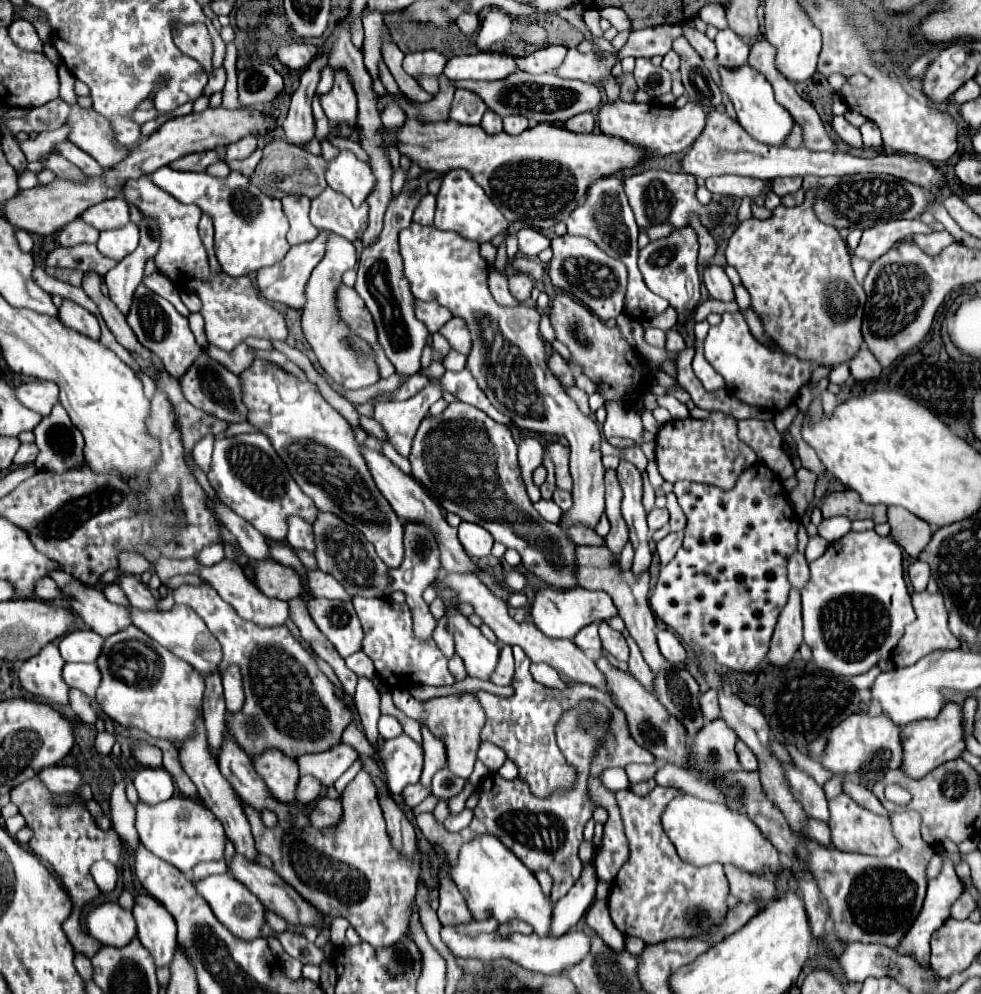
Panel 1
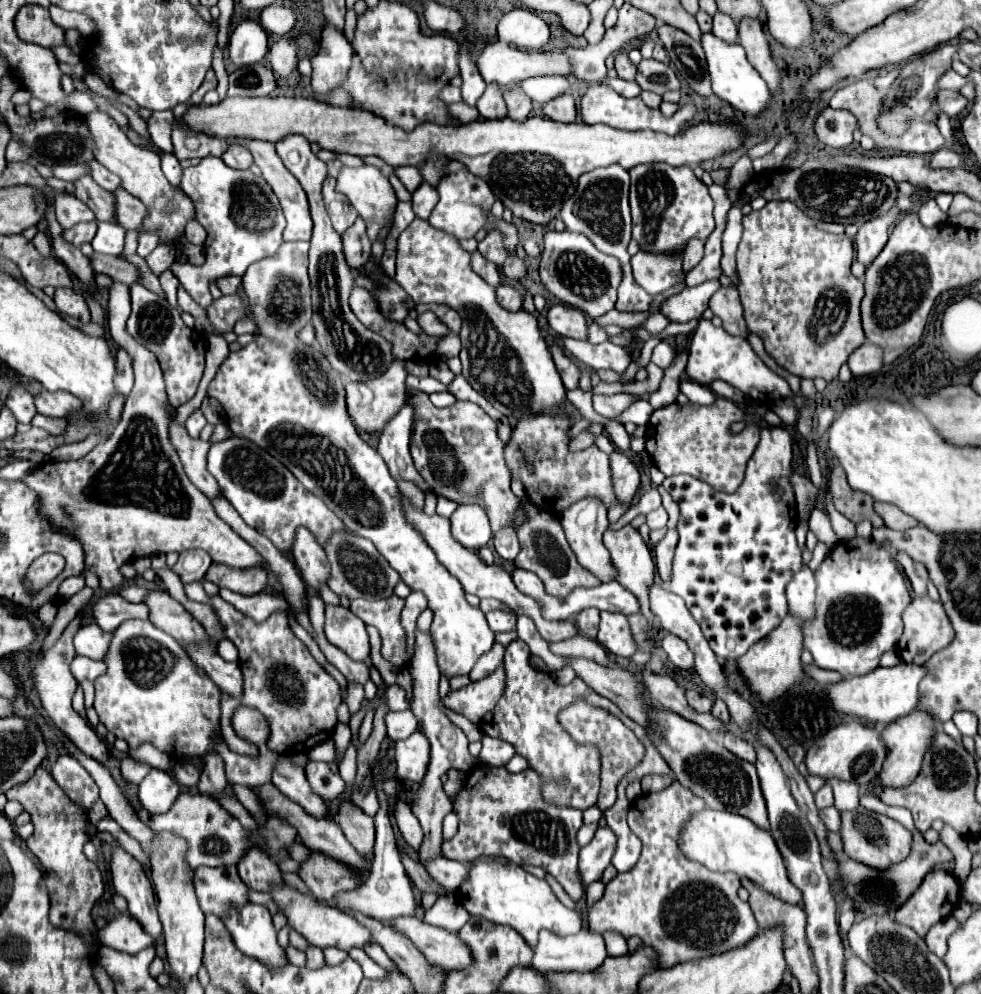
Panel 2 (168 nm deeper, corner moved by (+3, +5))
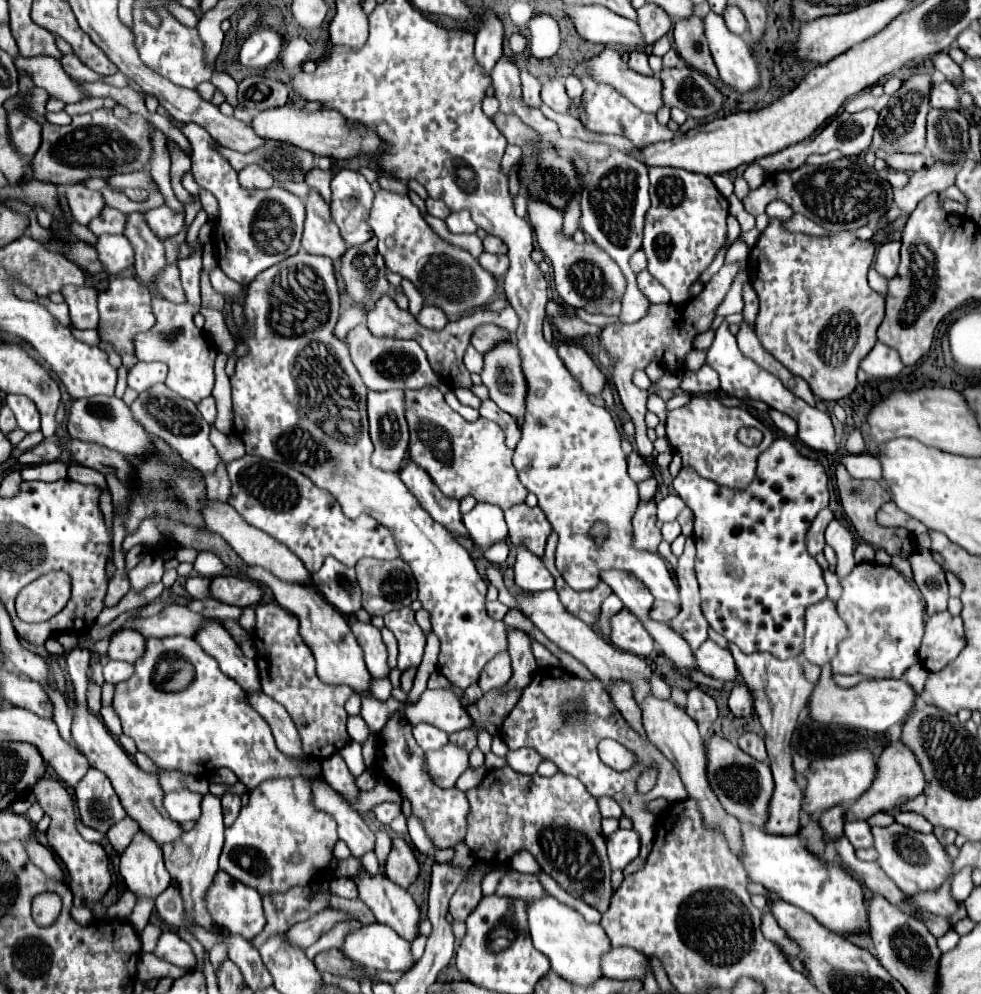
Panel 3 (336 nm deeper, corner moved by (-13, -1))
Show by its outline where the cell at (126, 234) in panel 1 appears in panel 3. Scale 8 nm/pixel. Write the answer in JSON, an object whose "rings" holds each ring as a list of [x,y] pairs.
{"rings":[[[104,234],[98,238],[96,244],[100,262],[104,264],[106,272],[118,274],[134,264],[134,248],[124,234]]]}

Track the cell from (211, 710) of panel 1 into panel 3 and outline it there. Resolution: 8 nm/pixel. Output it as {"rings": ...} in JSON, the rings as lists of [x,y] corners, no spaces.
{"rings":[[[226,792],[220,800],[222,800],[222,810],[224,810],[224,824],[230,826],[240,812],[240,796]]]}

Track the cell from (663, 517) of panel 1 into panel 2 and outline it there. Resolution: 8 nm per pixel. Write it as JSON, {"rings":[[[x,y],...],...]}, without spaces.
{"rings":[[[658,508],[658,510],[650,512],[650,514],[646,516],[646,520],[648,520],[648,526],[650,526],[650,530],[664,528],[664,526],[666,526],[666,520],[668,520],[668,514],[666,514],[666,510],[664,510],[664,508]]]}

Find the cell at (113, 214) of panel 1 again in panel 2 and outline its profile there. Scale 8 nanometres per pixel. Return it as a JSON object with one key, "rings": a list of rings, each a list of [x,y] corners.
{"rings":[[[124,188],[116,190],[116,220],[122,224],[122,228],[126,230],[140,230],[144,224],[144,218],[148,216],[146,206],[134,198],[132,194],[128,194]]]}

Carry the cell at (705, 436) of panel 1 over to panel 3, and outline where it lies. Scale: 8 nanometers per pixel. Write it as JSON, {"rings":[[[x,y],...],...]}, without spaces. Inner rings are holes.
{"rings":[[[694,394],[688,406],[682,406],[668,414],[666,438],[672,450],[680,454],[682,466],[688,466],[702,478],[714,480],[716,484],[732,490],[742,490],[756,478],[758,456],[762,454],[764,448],[768,448],[774,442],[770,428],[758,422],[746,408],[726,408],[718,402],[716,396],[706,396],[706,394]],[[742,426],[754,426],[762,430],[764,440],[760,442],[760,446],[748,448],[738,442],[736,432]]]}

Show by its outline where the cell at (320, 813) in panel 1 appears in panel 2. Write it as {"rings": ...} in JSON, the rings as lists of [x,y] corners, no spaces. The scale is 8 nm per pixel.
{"rings":[[[342,802],[340,814],[334,816],[334,822],[342,828],[350,844],[360,852],[360,856],[366,856],[372,860],[374,856],[374,838],[376,838],[376,828],[374,820],[366,816],[358,806]]]}

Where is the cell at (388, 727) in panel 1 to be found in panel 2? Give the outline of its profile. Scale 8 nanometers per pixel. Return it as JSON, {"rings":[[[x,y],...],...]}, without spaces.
{"rings":[[[412,710],[390,712],[386,716],[386,726],[388,726],[388,736],[396,742],[396,740],[404,740],[412,736],[418,730],[418,720],[412,714]]]}

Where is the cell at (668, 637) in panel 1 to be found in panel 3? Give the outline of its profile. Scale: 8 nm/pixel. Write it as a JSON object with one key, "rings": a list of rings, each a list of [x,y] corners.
{"rings":[[[706,640],[700,648],[696,648],[694,658],[696,658],[698,670],[704,672],[706,676],[712,676],[716,680],[736,680],[738,678],[738,670],[736,670],[730,650],[720,648],[712,640]]]}

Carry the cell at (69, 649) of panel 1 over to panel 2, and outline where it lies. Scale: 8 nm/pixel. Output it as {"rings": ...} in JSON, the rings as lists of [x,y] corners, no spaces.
{"rings":[[[86,624],[74,636],[74,648],[76,654],[88,656],[92,660],[102,660],[108,652],[110,640],[112,640],[110,632],[104,632],[98,624]]]}

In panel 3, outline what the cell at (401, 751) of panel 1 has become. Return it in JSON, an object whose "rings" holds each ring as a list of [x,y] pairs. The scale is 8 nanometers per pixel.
{"rings":[[[446,744],[440,750],[430,750],[424,754],[424,770],[440,788],[454,788],[466,768],[468,754],[456,744]]]}

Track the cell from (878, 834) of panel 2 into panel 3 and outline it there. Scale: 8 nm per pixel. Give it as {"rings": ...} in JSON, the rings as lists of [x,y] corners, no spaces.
{"rings":[[[894,822],[884,828],[872,826],[872,836],[880,868],[906,896],[912,896],[920,890],[934,890],[950,878],[950,858],[946,856],[944,846],[936,840],[934,834],[920,834]]]}

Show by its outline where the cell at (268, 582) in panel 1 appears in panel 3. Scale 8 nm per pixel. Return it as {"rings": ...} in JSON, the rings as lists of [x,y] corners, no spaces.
{"rings":[[[228,574],[228,576],[216,576],[212,580],[210,596],[220,602],[226,602],[226,604],[246,608],[252,604],[260,604],[264,592],[256,582]]]}

